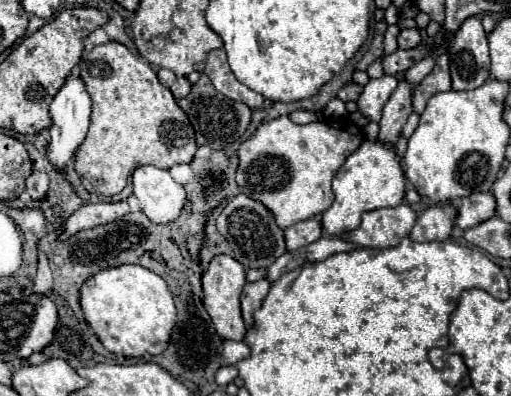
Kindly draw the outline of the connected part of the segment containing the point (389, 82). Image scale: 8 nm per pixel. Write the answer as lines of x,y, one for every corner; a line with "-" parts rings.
383,75
379,79
371,79
365,87
363,87
363,93
357,101
359,105
359,111
369,119
369,121
379,121
381,119
381,111
383,111
383,105
387,103
387,99
391,97
391,93
395,91
397,87
397,77
391,77
391,75

